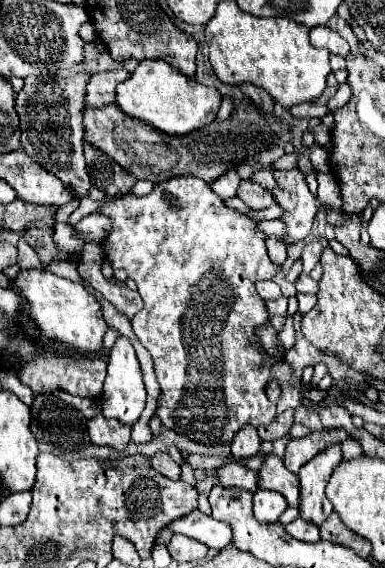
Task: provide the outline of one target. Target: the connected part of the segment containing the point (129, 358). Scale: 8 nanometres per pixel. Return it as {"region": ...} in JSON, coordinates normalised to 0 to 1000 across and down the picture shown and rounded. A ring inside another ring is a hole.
{"region":[[[309,592],[299,609],[283,620],[283,644],[278,644],[278,665],[273,665],[273,687],[257,701],[268,732],[294,732],[304,739],[319,739],[319,746],[351,746],[366,725],[377,722],[377,676],[366,662],[366,644],[351,627],[351,616],[340,602],[325,592]]]}

